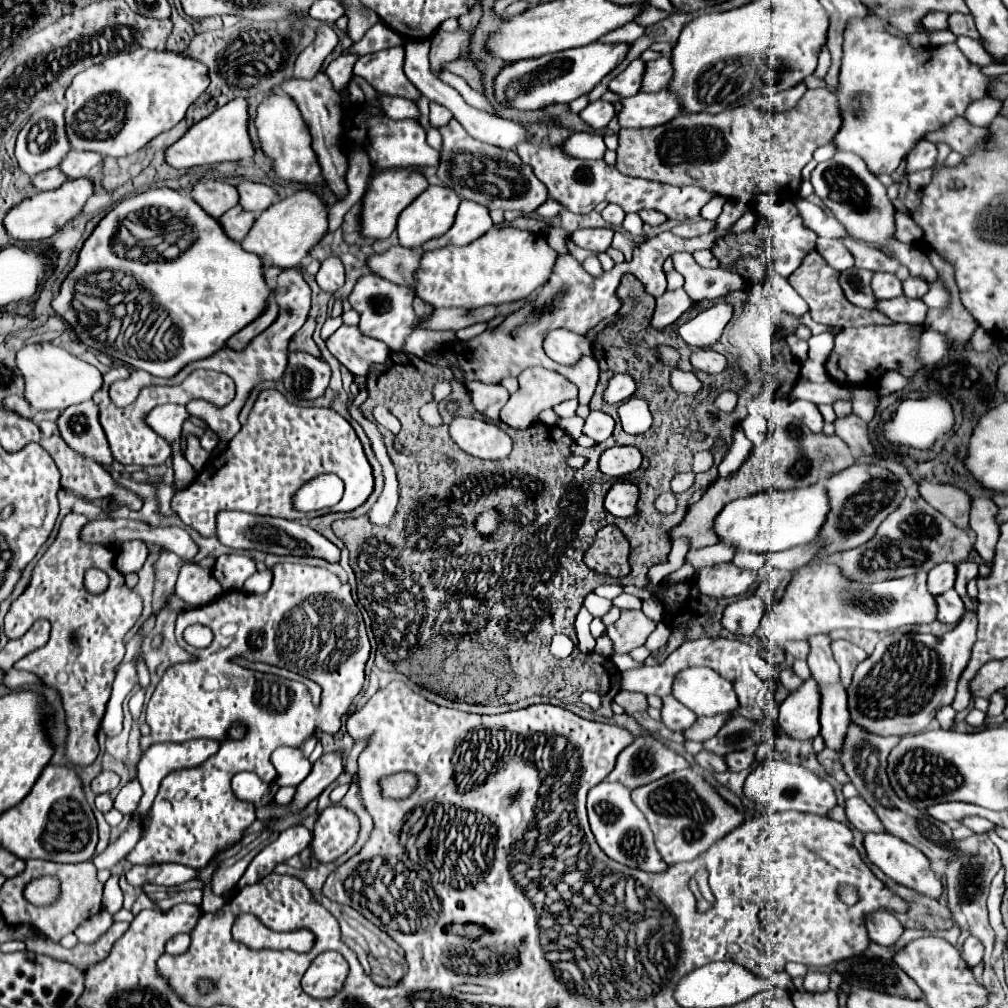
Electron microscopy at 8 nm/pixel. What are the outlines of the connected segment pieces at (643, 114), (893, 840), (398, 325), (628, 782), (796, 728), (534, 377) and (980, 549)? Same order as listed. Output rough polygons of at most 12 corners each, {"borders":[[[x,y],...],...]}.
{"borders":[[[673,90],[639,92],[617,114],[625,128],[655,128],[683,112]],[[865,834],[869,860],[897,884],[939,900],[927,856],[901,838]],[[375,274],[347,296],[359,330],[397,350],[413,332],[413,290]],[[635,736],[607,780],[635,790],[687,766],[655,736]],[[811,676],[781,704],[779,728],[819,734],[819,684]],[[527,368],[501,422],[525,430],[543,410],[577,398],[547,368]],[[973,500],[969,526],[977,532],[975,550],[993,560],[999,538],[997,506]]]}

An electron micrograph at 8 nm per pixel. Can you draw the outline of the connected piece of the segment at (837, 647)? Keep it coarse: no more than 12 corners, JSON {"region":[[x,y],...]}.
{"region":[[833,640],[843,688],[867,654],[849,640]]}

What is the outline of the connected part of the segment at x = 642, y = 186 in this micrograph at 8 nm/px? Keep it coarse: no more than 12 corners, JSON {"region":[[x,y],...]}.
{"region":[[557,118],[519,122],[517,154],[575,214],[605,200],[685,222],[711,192],[621,174],[565,154]]}

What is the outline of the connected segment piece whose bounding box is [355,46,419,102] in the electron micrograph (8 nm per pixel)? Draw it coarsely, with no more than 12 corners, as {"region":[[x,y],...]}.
{"region":[[403,48],[365,54],[355,76],[381,96],[417,102],[419,90],[403,71]]}

